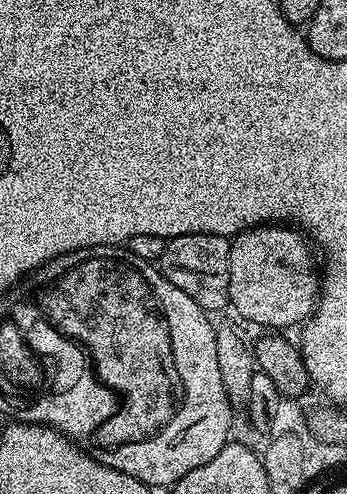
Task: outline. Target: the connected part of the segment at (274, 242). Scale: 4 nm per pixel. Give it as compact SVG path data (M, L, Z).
M263 225L233 236L230 245L230 272L228 273L229 306L235 307L247 324L255 323L262 329L286 329L305 324L318 306L320 294L320 267L314 264L315 248L303 232L290 225Z

